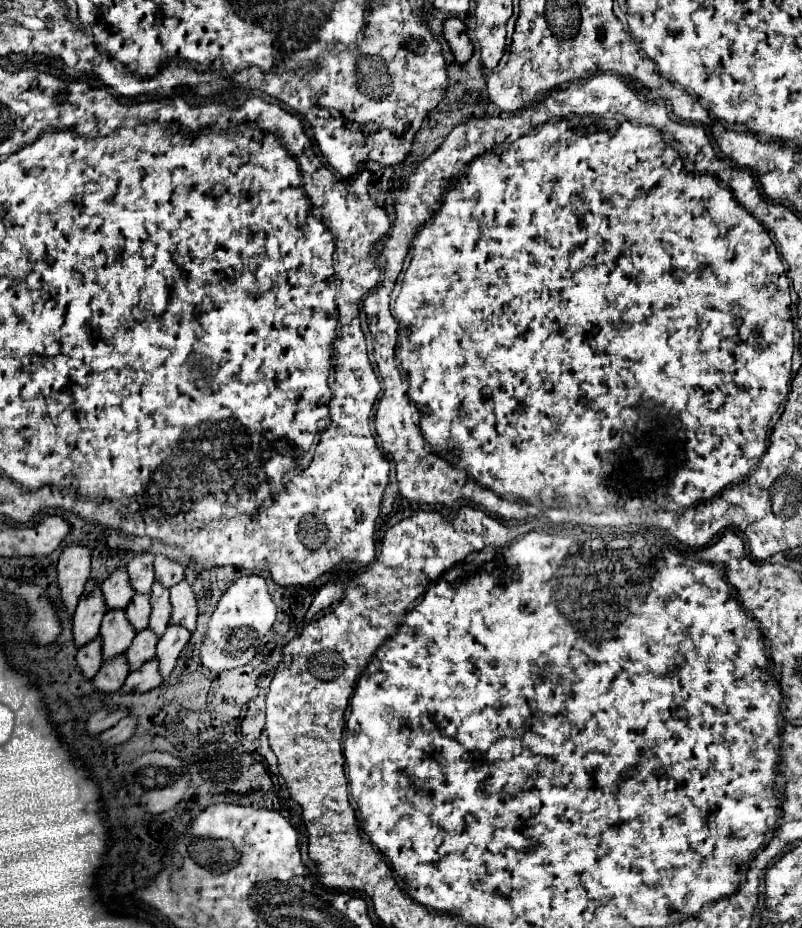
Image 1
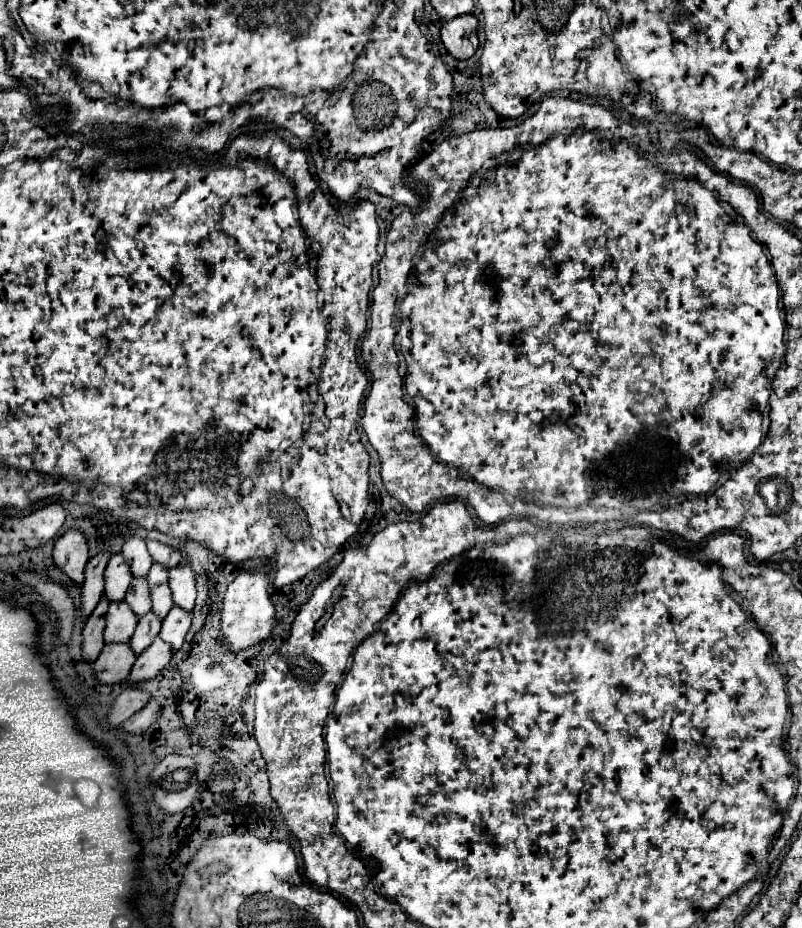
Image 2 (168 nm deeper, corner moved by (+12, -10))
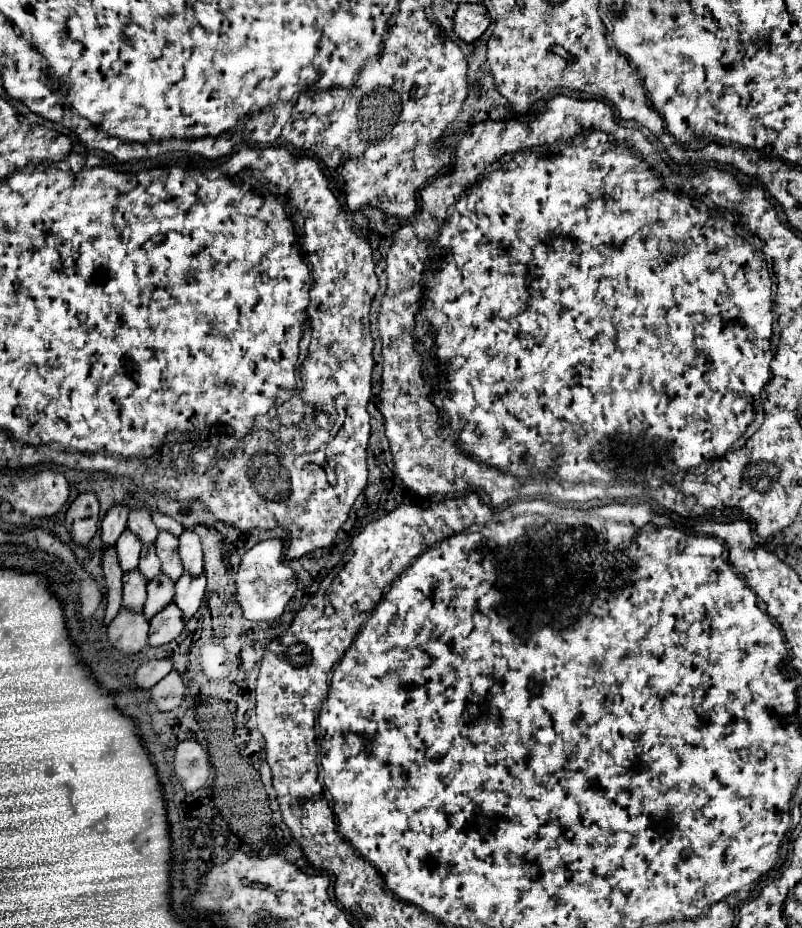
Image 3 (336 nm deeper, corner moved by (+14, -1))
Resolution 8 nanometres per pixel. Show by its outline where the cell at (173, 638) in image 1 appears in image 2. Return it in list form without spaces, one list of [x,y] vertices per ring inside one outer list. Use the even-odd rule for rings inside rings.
[[[172,606],[168,616],[164,618],[164,628],[160,632],[160,638],[164,638],[164,642],[170,642],[174,652],[180,650],[180,646],[184,644],[184,638],[192,624],[192,616],[194,616],[192,612],[184,610],[180,606]]]

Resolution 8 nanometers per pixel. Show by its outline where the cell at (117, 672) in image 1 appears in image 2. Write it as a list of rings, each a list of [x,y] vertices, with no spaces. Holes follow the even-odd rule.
[[[106,644],[100,656],[94,660],[96,678],[102,684],[124,682],[136,662],[136,654],[130,644]]]

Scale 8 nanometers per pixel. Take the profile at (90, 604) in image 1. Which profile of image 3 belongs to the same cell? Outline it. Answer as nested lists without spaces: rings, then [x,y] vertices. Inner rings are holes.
[[[114,505],[108,515],[102,521],[102,549],[108,549],[112,545],[116,545],[118,537],[122,535],[122,531],[126,529],[126,519],[128,519],[128,507],[122,505]]]

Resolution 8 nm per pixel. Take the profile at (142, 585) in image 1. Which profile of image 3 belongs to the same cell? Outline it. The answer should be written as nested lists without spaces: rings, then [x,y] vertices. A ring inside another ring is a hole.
[[[132,511],[126,527],[142,541],[142,545],[154,545],[158,529],[154,527],[148,511]]]

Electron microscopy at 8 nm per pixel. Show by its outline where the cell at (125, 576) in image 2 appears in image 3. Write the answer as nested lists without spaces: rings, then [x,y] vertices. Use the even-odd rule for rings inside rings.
[[[128,529],[120,535],[118,543],[116,543],[116,553],[118,553],[118,563],[122,567],[124,573],[128,573],[130,569],[134,569],[138,565],[138,557],[142,551],[142,543],[138,541],[136,535],[132,535]]]

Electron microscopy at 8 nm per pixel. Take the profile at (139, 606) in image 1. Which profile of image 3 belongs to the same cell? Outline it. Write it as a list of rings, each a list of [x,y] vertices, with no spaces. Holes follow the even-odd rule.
[[[144,547],[140,553],[140,563],[138,569],[142,569],[142,577],[146,577],[146,581],[152,581],[158,573],[160,573],[160,561],[156,557],[154,547]]]

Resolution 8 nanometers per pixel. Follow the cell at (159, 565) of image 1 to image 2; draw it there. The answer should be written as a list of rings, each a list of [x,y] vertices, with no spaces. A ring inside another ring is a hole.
[[[148,540],[148,550],[152,554],[152,560],[164,564],[166,568],[176,566],[180,562],[180,558],[182,558],[182,552],[178,548],[172,548],[172,546],[162,544],[158,540]]]

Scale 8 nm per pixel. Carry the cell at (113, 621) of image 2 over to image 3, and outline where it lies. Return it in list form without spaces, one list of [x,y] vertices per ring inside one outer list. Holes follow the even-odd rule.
[[[138,569],[124,573],[122,583],[122,609],[142,609],[146,601],[146,581]]]

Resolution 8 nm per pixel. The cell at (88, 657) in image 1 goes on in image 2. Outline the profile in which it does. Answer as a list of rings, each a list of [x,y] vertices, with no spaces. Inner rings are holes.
[[[102,594],[98,606],[94,608],[94,612],[88,616],[88,622],[84,626],[84,644],[82,644],[82,650],[84,650],[84,656],[86,660],[94,662],[100,654],[100,650],[104,648],[104,626],[106,626],[106,610],[110,606],[110,600]]]

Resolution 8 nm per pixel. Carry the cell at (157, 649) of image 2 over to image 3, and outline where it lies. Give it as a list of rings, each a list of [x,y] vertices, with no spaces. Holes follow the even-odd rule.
[[[170,603],[166,609],[162,609],[158,615],[150,619],[150,637],[148,637],[148,647],[162,647],[180,637],[184,629],[182,621],[182,611],[174,603]]]

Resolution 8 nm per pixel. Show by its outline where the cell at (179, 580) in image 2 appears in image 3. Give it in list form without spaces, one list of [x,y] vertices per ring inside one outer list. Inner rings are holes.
[[[184,531],[180,535],[178,555],[182,561],[184,573],[194,573],[194,577],[202,573],[202,545],[200,545],[198,535],[194,535],[192,531]]]

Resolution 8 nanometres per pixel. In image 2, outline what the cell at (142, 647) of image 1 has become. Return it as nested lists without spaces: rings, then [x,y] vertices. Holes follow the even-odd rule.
[[[150,610],[146,616],[138,620],[136,632],[130,638],[132,650],[136,650],[136,654],[142,654],[152,644],[152,640],[160,634],[160,630],[162,630],[162,618]]]

